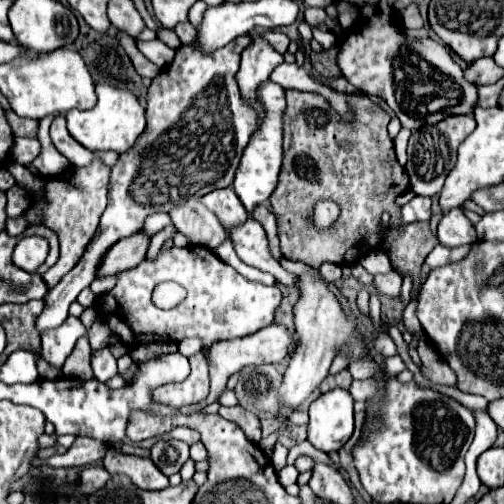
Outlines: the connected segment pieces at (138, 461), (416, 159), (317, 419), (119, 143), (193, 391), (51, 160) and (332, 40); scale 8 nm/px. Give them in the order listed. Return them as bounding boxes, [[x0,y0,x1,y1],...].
[[103,448,169,490],[407,114,475,196],[309,388,353,452],[67,84,145,154],[153,352,209,410],[25,115,69,178],[313,30,337,50]]

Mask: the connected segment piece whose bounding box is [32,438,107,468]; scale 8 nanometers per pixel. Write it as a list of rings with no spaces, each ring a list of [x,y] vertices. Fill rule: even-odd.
[[[77,438],[75,444],[65,452],[51,456],[47,460],[39,457],[33,459],[33,467],[39,468],[48,465],[53,468],[67,468],[67,466],[85,466],[85,464],[95,464],[99,462],[107,452],[107,444],[93,440],[93,438]]]

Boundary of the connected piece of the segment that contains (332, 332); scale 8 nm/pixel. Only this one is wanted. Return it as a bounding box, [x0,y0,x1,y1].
[281,272,355,408]

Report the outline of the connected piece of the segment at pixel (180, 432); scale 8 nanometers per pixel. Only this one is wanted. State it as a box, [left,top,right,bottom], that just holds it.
[160,426,199,444]

